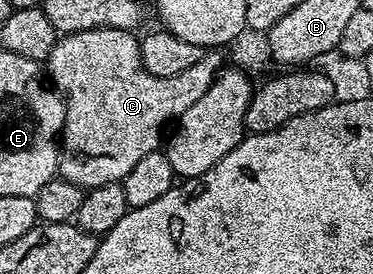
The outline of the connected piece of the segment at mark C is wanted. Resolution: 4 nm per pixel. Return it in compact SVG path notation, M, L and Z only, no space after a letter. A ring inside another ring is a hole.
M93 28L71 32L54 43L50 56L44 62L53 87L62 93L66 102L66 121L60 137L58 176L78 184L83 190L121 182L128 170L132 170L132 166L136 166L136 162L144 158L144 154L159 151L164 140L162 127L166 120L177 121L184 110L188 110L188 106L192 106L192 102L196 102L204 94L204 90L208 90L224 64L221 56L223 53L210 50L200 62L196 62L196 66L188 66L188 70L172 74L172 78L156 78L148 74L148 70L144 70L140 62L139 37L134 35L129 28Z

